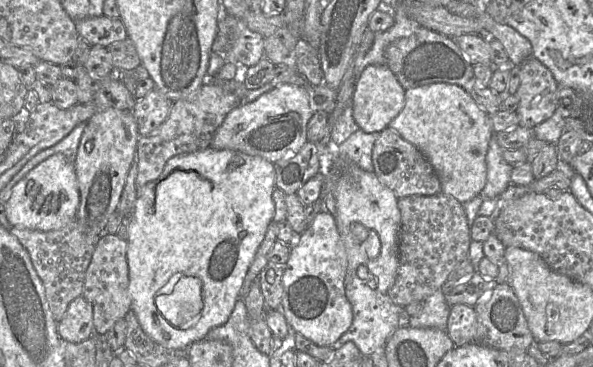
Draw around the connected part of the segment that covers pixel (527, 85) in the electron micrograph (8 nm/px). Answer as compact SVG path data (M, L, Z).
M533 56L524 60L520 67L520 83L514 94L519 98L519 105L515 112L519 119L519 126L534 128L555 113L558 83L551 71Z

